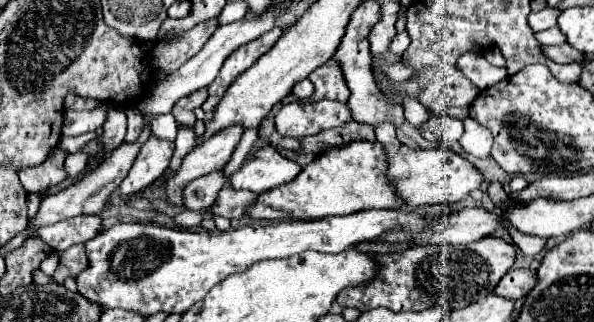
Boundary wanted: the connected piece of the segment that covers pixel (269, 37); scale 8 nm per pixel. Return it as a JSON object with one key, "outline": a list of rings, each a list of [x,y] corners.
{"outline":[[[270,30],[270,32],[262,34],[260,38],[248,42],[248,44],[242,44],[238,50],[234,50],[234,52],[226,58],[226,62],[224,62],[224,66],[222,66],[218,78],[208,86],[208,98],[206,98],[206,102],[202,104],[202,110],[204,110],[206,114],[212,114],[212,110],[216,108],[218,100],[224,96],[224,92],[228,90],[228,86],[230,86],[244,70],[248,70],[262,54],[266,54],[266,52],[276,44],[276,40],[278,40],[284,32],[286,32],[286,30]]]}

